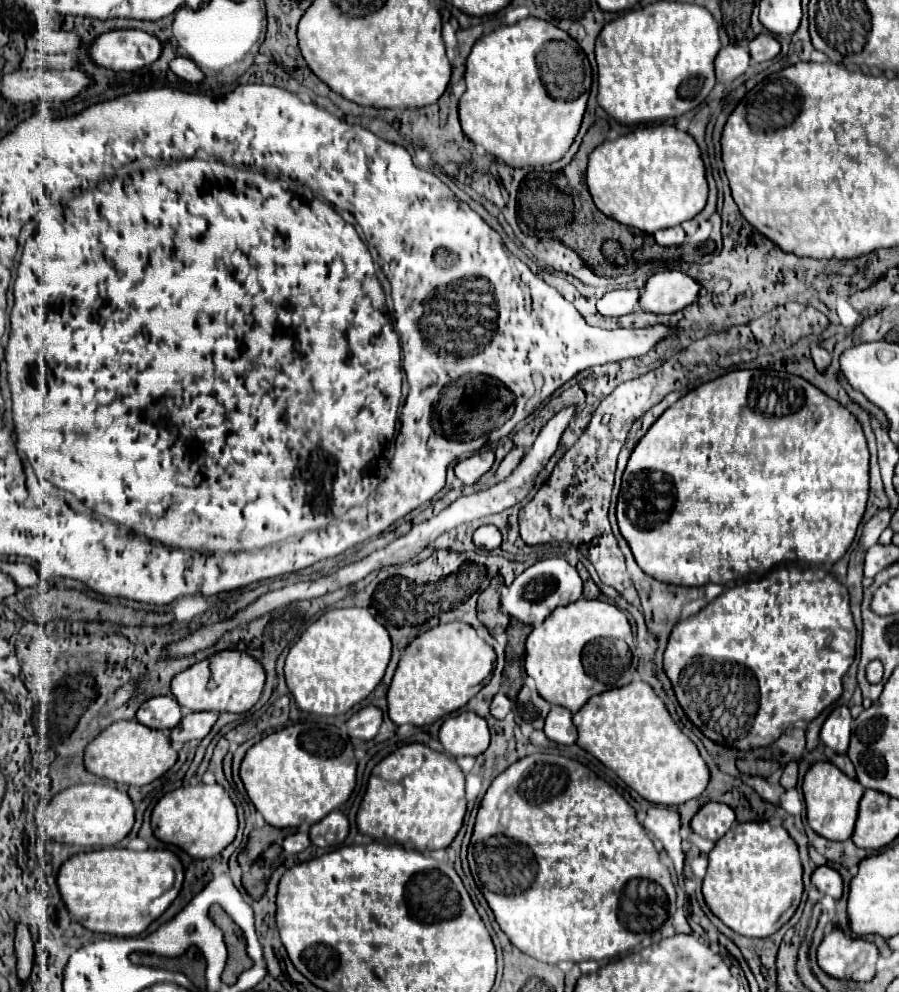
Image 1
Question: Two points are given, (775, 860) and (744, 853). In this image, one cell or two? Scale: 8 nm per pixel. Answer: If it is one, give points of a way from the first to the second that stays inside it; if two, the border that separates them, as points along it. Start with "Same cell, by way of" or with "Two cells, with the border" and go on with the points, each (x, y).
Same cell, by way of (773, 856), (761, 859)

